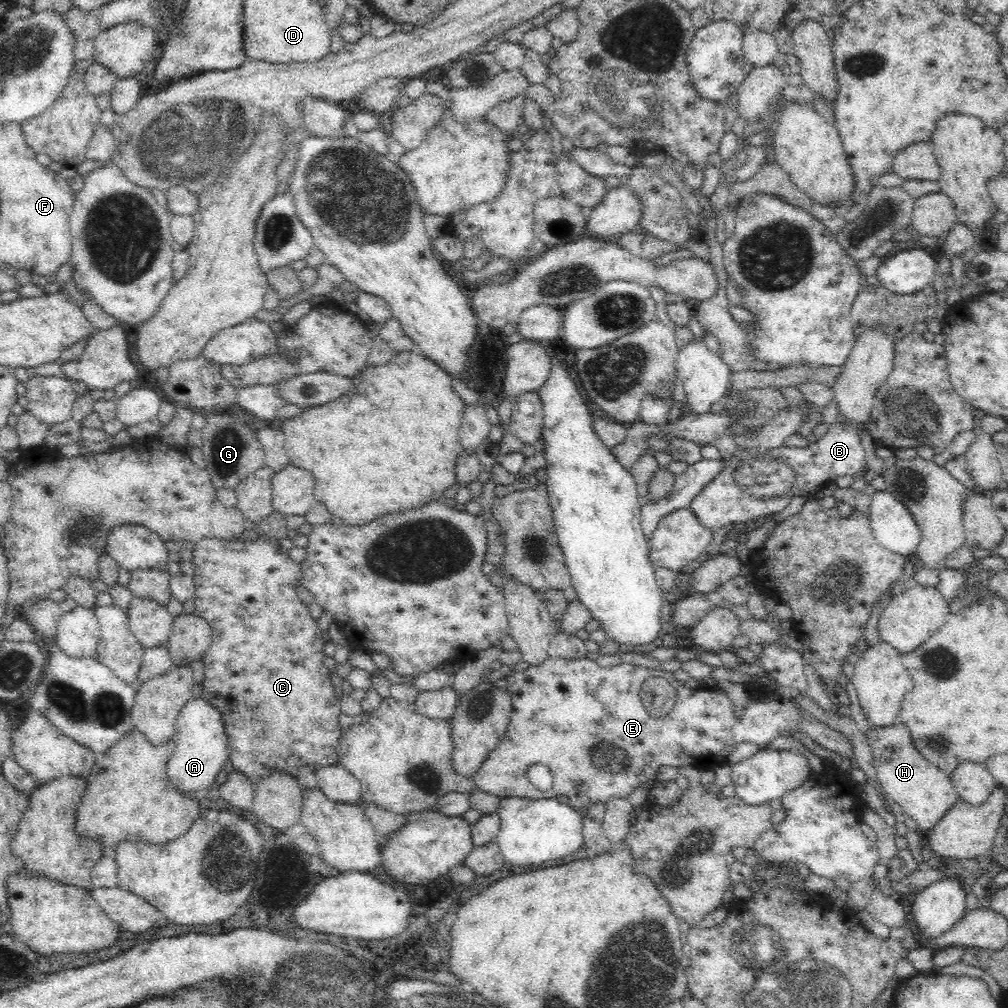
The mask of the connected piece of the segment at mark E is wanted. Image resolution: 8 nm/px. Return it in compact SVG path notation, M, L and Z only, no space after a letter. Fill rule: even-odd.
M782 641L763 647L756 662L774 680L776 686L751 686L751 700L738 719L734 715L734 705L724 691L719 688L686 688L683 682L674 681L673 673L661 669L649 670L630 664L602 668L595 660L587 657L570 661L548 657L540 665L530 665L522 672L513 672L511 676L505 677L508 682L507 693L512 703L510 722L506 734L482 762L478 772L472 776L472 781L476 783L476 788L500 798L561 798L572 809L586 813L588 806L594 803L605 804L610 798L627 798L634 788L645 787L650 780L656 779L660 766L673 766L676 769L696 767L709 771L712 766L724 764L726 756L740 742L752 742L759 748L764 748L777 736L791 736L792 730L798 731L800 714L804 714L804 710L794 700L799 696L806 696L805 663L800 651L790 648ZM652 676L671 680L677 692L674 708L660 718L648 714L640 696L644 680ZM538 763L545 764L553 776L552 788L544 792L538 790L527 777L528 768ZM578 782L583 784L580 790L574 787Z

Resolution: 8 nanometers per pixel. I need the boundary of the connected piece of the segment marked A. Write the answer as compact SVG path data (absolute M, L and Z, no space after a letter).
M201 696L188 700L176 717L174 741L176 750L170 754L167 764L167 775L172 781L173 788L178 792L196 792L200 796L207 795L206 791L214 784L218 772L229 759L228 739L221 712L208 704Z

